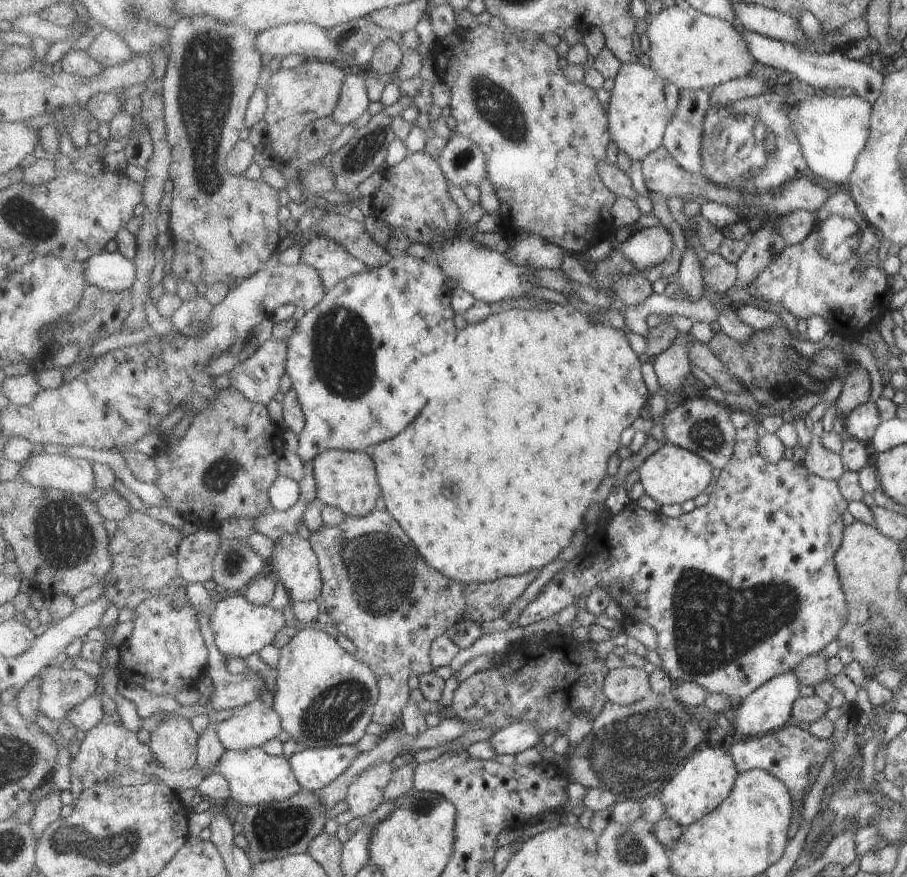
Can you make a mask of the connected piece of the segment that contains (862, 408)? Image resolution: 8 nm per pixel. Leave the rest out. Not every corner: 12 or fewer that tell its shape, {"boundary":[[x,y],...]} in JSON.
{"boundary":[[876,403],[856,407],[844,419],[847,436],[869,445],[882,421]]}

